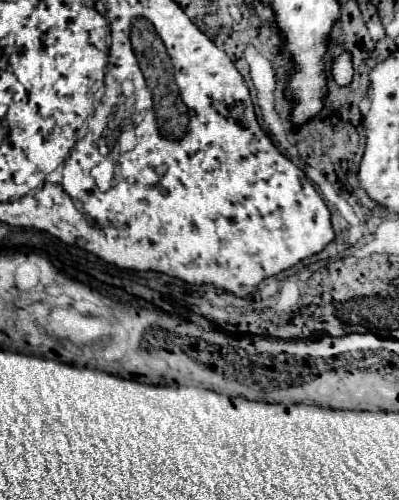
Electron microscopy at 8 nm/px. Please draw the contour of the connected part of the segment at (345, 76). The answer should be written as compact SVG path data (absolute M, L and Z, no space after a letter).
M344 53L344 55L338 55L332 63L332 75L334 75L334 81L338 85L350 85L352 81L352 75L354 75L354 67L352 67L352 55L350 53Z

